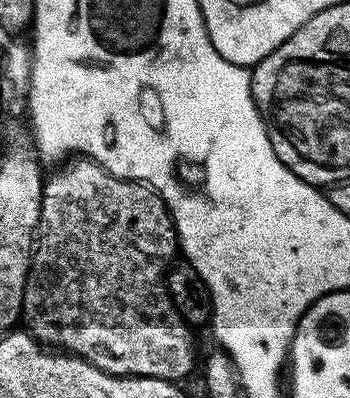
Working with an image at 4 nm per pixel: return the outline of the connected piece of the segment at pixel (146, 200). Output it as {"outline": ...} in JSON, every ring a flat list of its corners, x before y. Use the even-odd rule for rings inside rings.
{"outline":[[86,158,76,159,76,164,68,163,66,166,59,166,55,173,48,175,43,181,43,201,41,202,41,218,39,219,39,230,35,238,35,247,31,254,31,273,27,276,27,285,23,291,23,314,21,317,22,323,25,325,26,331,30,332,40,344,50,346,55,350,62,350,70,355,79,356,83,360,87,360,93,366,97,366,103,372,109,373,111,376,152,376,158,380,169,380,172,382,183,382,183,379,190,374,191,371,196,371,197,360,195,364,195,340,191,337,193,332,192,325,188,324,183,319,183,315,175,308,175,302,171,299,171,295,167,293,166,278,169,269,176,263,175,252,180,251,179,235,175,232,175,223,171,220,171,211,167,209,166,202,159,197,159,193,154,188,137,180,122,180,116,176,108,176,107,171,103,169,96,160,88,160]]}

